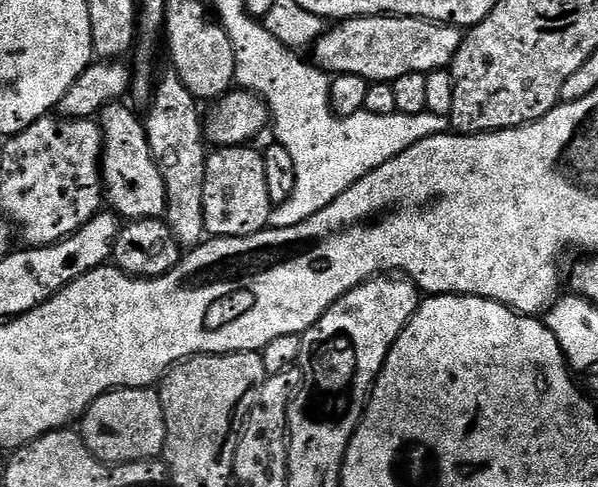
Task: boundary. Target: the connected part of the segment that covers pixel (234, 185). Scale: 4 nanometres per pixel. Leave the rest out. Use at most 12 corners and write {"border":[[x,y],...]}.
{"border":[[224,145],[205,163],[212,238],[269,226],[262,152]]}

